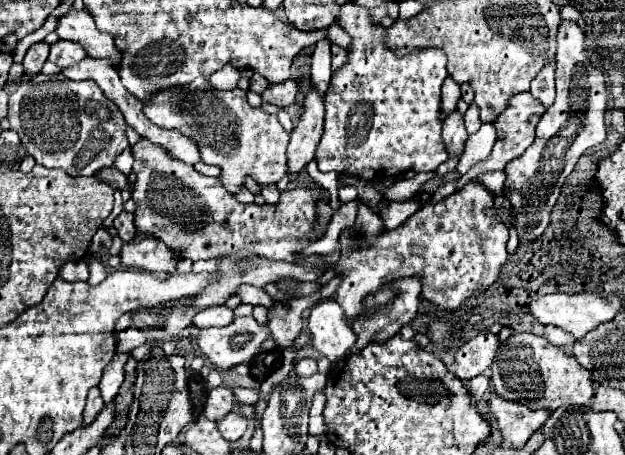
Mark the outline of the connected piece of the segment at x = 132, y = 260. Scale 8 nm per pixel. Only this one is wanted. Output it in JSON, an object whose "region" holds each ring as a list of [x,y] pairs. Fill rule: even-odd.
{"region":[[[142,238],[132,240],[122,246],[120,250],[122,266],[134,268],[134,270],[146,270],[146,272],[172,272],[178,258],[160,242],[154,238]]]}

